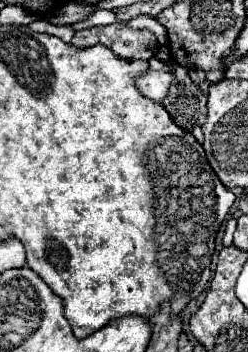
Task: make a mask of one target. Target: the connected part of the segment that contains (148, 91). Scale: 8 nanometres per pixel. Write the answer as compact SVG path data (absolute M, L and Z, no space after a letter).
M148 69L146 73L136 77L136 89L148 99L162 101L162 97L166 97L166 89L170 87L170 81L172 81L172 73Z

